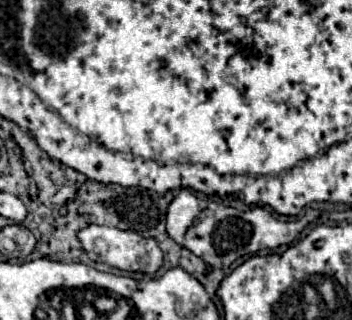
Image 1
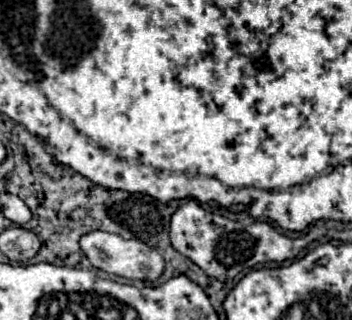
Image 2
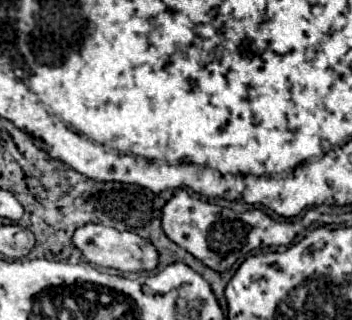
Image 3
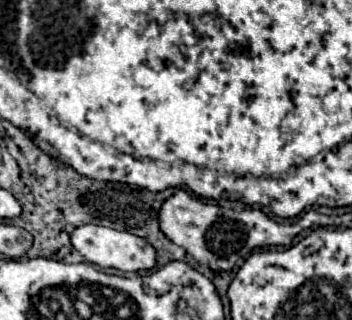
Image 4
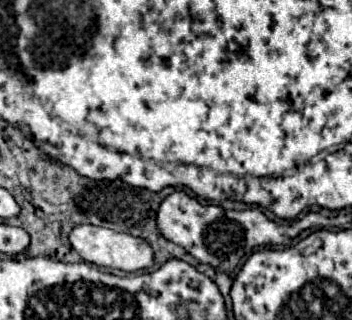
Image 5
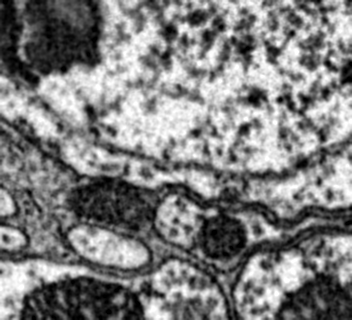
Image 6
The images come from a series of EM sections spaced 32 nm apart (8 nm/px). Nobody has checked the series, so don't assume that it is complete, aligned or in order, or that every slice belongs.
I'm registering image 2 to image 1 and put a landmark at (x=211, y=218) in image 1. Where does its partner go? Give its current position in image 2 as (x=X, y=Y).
(x=216, y=230)

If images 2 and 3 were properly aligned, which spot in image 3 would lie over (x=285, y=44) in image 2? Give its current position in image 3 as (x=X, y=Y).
(x=271, y=29)

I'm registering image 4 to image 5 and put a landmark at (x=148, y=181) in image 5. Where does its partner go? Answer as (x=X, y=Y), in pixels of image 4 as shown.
(x=148, y=181)

